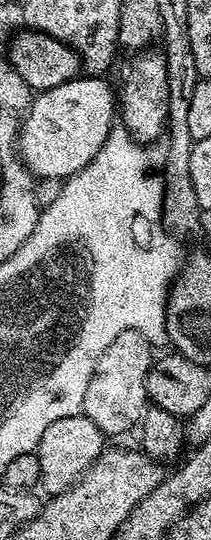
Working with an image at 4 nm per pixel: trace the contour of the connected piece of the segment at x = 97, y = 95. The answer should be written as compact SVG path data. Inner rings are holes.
M80 76L65 84L57 84L57 88L40 90L32 97L30 111L23 121L22 129L17 132L19 138L17 154L36 179L72 178L74 174L81 172L81 168L85 168L85 164L93 160L93 156L97 156L101 144L105 142L112 126L117 122L117 102L107 80L103 76Z

